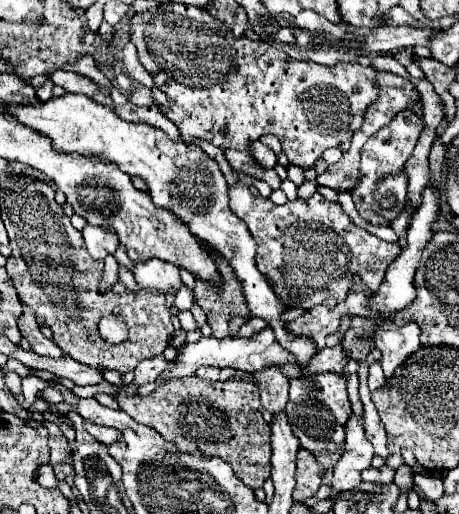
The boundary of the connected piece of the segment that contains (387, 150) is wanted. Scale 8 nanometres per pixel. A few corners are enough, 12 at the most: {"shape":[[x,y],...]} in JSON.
{"shape":[[400,111],[362,147],[356,209],[374,225],[380,177],[402,171],[422,131],[422,117]]}

